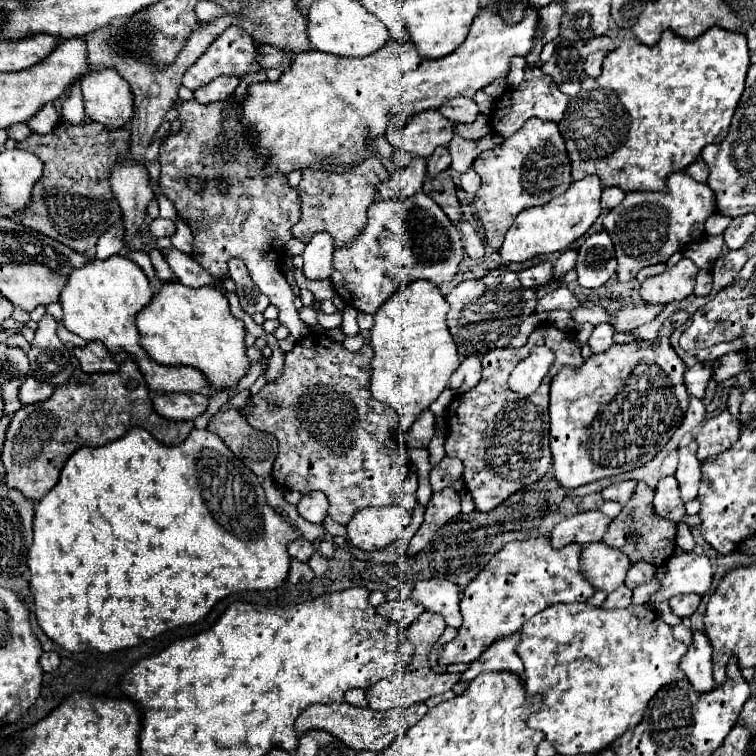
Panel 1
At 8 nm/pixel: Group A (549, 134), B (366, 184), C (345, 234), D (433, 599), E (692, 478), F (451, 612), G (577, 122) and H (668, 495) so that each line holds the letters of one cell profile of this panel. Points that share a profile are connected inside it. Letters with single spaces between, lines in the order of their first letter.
A
B C
D F
E
G
H

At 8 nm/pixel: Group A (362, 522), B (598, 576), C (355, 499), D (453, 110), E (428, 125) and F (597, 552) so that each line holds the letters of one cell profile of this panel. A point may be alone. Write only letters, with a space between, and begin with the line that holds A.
A
B F
C
D
E

